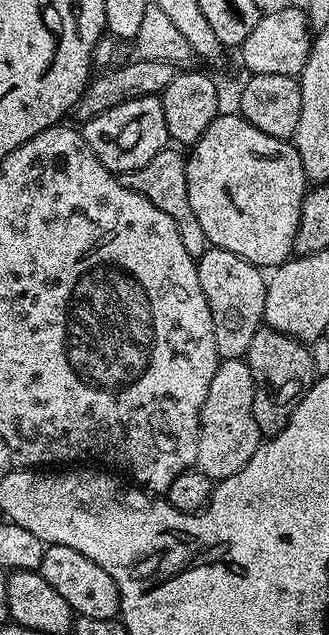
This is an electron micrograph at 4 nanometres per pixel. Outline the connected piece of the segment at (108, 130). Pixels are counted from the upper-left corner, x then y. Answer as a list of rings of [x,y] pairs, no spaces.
[[[148,94],[135,100],[127,100],[90,122],[84,123],[83,133],[91,152],[108,170],[120,176],[143,168],[147,160],[155,160],[159,152],[170,145],[167,120],[163,120],[163,104],[160,97]]]

